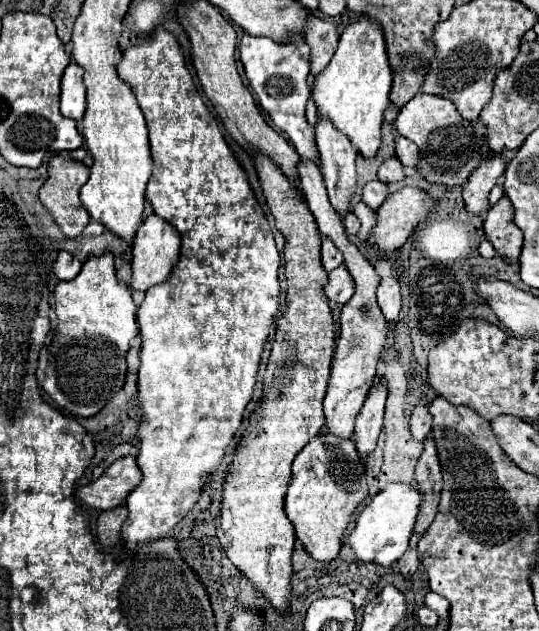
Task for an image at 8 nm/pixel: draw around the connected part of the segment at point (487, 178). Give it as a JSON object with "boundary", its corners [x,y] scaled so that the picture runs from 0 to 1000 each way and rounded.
{"boundary":[[[913,242],[905,252],[894,255],[891,265],[879,268],[879,274],[872,274],[868,290],[857,300],[857,312],[872,338],[894,338],[905,331],[905,306],[924,290],[935,268],[939,268],[935,246]]]}

